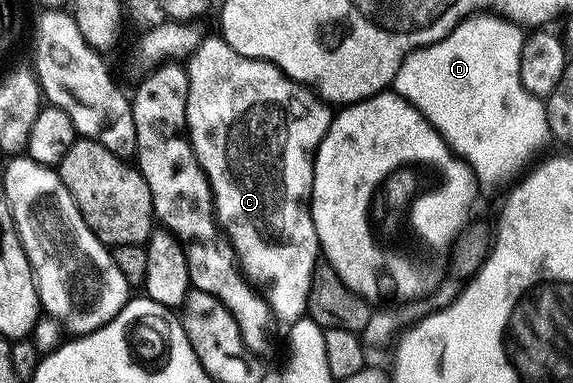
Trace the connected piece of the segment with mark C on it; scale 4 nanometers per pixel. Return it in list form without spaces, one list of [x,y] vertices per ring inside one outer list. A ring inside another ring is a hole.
[[[221,38],[204,39],[191,53],[187,70],[187,131],[199,165],[211,184],[215,219],[248,281],[267,300],[280,321],[304,319],[309,282],[321,260],[311,217],[315,152],[331,125],[332,105],[314,87],[287,76],[276,64],[242,56]]]

